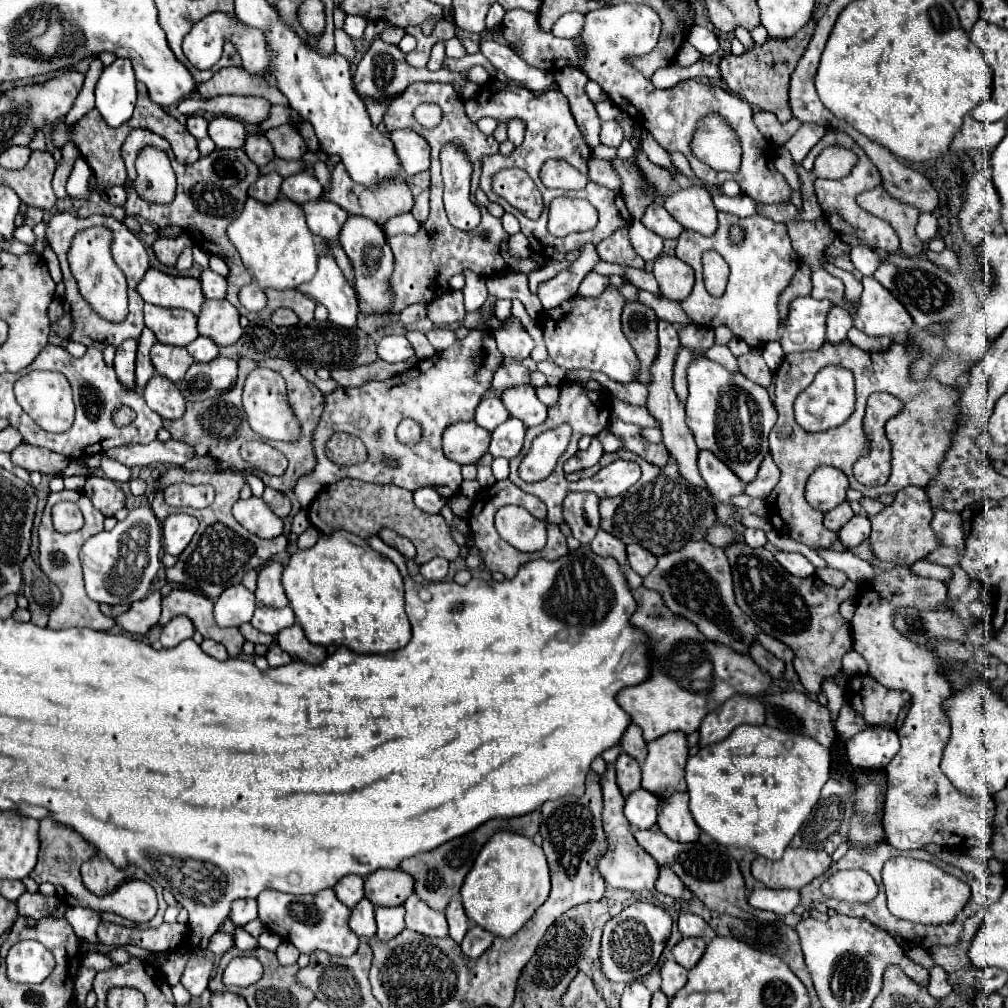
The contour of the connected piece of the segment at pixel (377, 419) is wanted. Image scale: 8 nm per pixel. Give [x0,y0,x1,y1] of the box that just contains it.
[293,330,503,508]

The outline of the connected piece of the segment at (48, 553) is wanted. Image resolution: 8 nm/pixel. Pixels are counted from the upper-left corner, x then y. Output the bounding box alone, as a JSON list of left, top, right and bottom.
[39,490,115,630]

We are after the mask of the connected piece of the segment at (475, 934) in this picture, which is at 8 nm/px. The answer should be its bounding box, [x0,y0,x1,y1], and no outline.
[461,926,495,958]

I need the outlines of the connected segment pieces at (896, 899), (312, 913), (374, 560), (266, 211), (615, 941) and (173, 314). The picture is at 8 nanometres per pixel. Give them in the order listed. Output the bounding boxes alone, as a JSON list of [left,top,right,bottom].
[[883,858,969,925],[257,890,361,958],[283,530,411,654],[227,198,317,290],[601,902,671,982],[145,304,197,346]]

